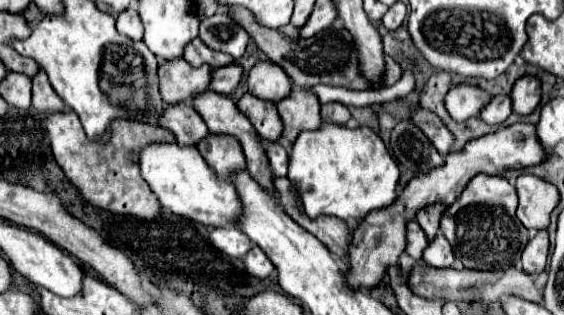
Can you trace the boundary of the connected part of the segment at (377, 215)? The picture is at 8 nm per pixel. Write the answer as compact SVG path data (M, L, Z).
M512 124L506 128L498 128L496 132L490 132L486 136L480 136L476 140L470 140L460 152L450 152L446 154L446 160L442 166L432 168L420 176L414 176L396 202L390 206L370 212L360 226L354 230L352 244L350 244L350 270L348 270L348 284L352 288L374 288L380 278L384 276L388 266L398 264L398 256L404 252L406 246L406 222L416 216L416 212L428 204L442 202L450 206L458 192L470 182L476 174L502 174L504 170L516 170L516 168L528 168L542 164L548 158L548 152L540 144L536 136L534 124Z

